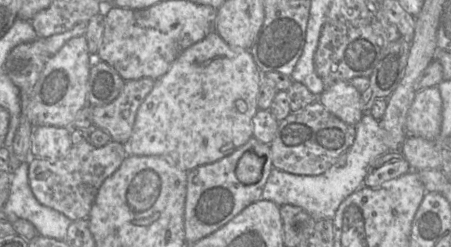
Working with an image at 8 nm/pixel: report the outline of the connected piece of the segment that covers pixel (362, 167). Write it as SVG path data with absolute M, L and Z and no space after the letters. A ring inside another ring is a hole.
M365 111L355 126L354 143L347 150L347 162L343 167L332 166L326 172L316 176L288 173L273 167L263 188L262 200L276 203L278 206L293 205L304 209L316 220L333 219L339 205L352 193L364 185L364 179L372 163L381 155L389 152L388 134L370 111Z

